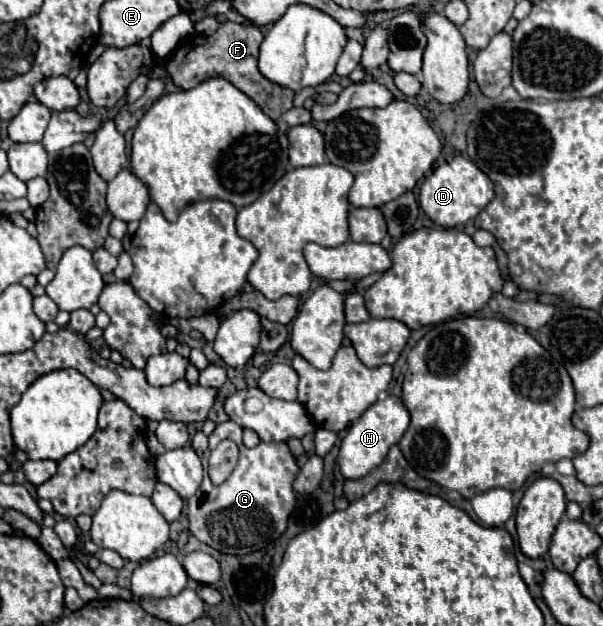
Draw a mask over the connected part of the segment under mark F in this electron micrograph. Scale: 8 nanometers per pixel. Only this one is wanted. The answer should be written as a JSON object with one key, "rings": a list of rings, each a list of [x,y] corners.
{"rings":[[[226,22],[220,24],[220,28],[212,36],[204,34],[192,34],[180,42],[174,56],[168,60],[166,68],[174,80],[174,84],[182,90],[196,88],[200,82],[212,76],[222,76],[228,82],[232,82],[238,90],[242,90],[246,96],[250,96],[272,120],[280,118],[284,112],[292,108],[294,92],[270,82],[264,78],[258,70],[258,48],[262,44],[264,36],[254,24],[234,24]]]}

